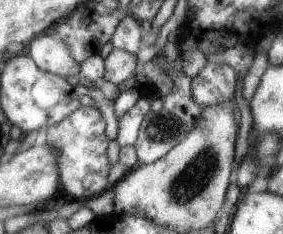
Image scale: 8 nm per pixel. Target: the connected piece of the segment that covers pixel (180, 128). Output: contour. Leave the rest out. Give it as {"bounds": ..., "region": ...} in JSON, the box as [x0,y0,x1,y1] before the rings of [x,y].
{"bounds":[134,108,189,164],"region":[[[165,108],[159,112],[151,109],[143,117],[139,136],[134,144],[139,164],[158,161],[186,137],[189,129],[188,124],[175,113]]]}

